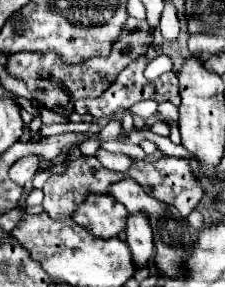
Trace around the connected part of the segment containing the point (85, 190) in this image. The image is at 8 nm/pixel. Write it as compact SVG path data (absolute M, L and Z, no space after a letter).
M78 148L70 150L70 156L74 156L74 158L72 158L66 174L64 174L64 176L52 174L52 176L46 180L44 188L42 188L42 190L44 190L44 202L42 202L42 206L44 206L44 210L48 212L48 216L54 218L54 220L72 218L72 214L76 212L76 208L78 208L90 194L108 194L108 190L110 190L110 186L112 186L114 182L120 182L122 178L130 178L130 174L120 174L120 172L112 172L112 170L104 168L104 166L98 162L96 156L90 156L90 158L82 156Z

